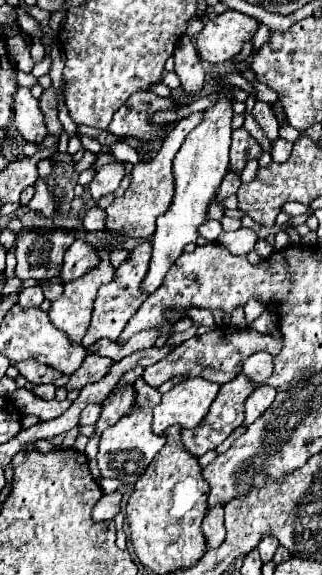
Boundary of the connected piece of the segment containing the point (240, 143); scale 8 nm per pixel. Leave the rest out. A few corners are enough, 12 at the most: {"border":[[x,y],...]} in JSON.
{"border":[[248,130],[232,134],[232,174],[240,174],[248,160],[260,160],[262,146]]}

